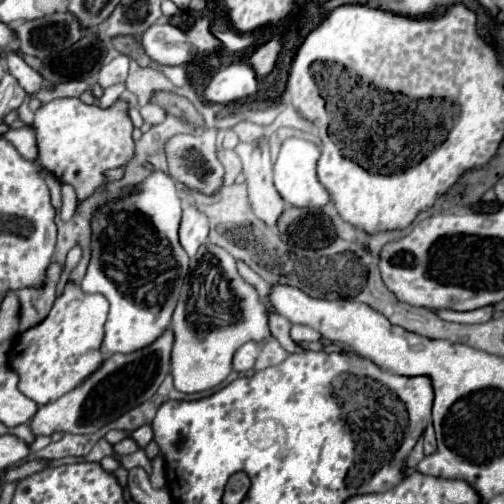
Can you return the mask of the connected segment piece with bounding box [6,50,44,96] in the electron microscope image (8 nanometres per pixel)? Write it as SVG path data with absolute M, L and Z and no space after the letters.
M8 50L6 54L6 62L8 62L8 72L18 80L18 84L32 96L42 88L42 76L38 76L36 70L32 70L18 52Z

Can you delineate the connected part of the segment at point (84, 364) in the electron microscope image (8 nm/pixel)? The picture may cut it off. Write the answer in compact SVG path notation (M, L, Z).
M68 282L64 294L56 298L50 316L38 324L38 328L30 328L30 332L18 336L8 354L10 366L20 376L20 392L44 406L58 400L58 396L64 396L70 388L76 388L86 376L90 376L90 372L94 372L104 360L100 344L106 316L108 304L102 294L86 296L78 284Z

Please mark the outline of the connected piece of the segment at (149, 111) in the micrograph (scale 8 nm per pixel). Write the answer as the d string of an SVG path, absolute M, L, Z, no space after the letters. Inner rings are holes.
M144 104L140 108L140 116L144 118L146 124L158 124L158 122L162 122L166 118L166 112L158 104Z

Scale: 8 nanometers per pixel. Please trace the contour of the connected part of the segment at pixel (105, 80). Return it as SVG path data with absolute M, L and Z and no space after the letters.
M118 56L114 58L112 62L108 62L100 74L98 74L98 84L102 88L108 88L112 84L118 84L118 82L124 82L126 76L128 76L128 64L130 64L130 58L128 56Z

